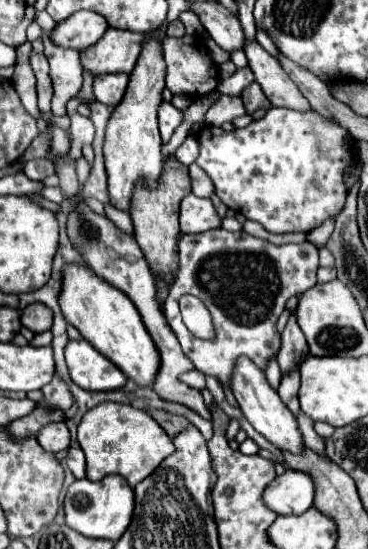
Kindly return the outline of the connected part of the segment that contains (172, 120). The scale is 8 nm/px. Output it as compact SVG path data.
M162 102L160 110L158 110L158 122L160 122L160 134L162 134L162 142L166 144L170 140L170 136L174 134L174 130L182 124L184 112L174 108L172 102Z

